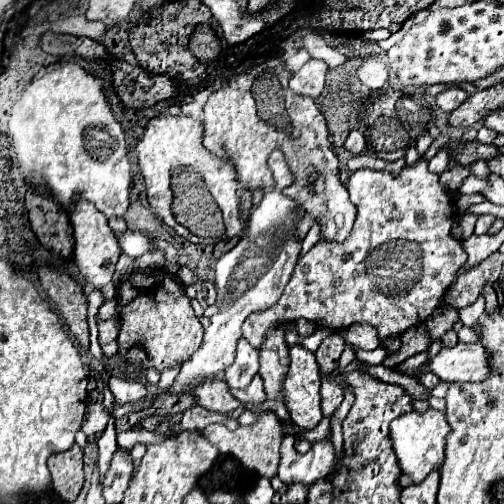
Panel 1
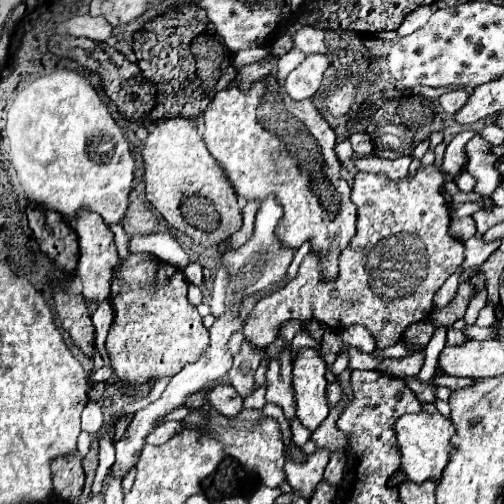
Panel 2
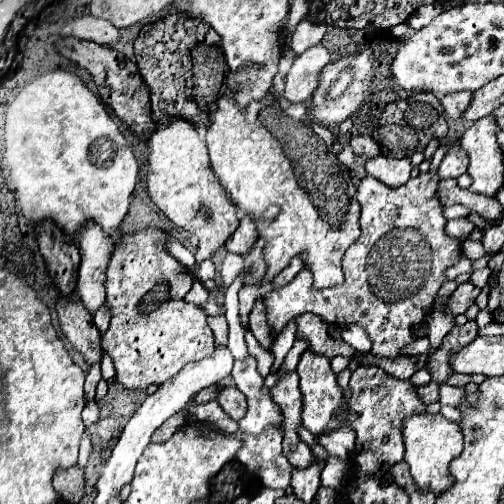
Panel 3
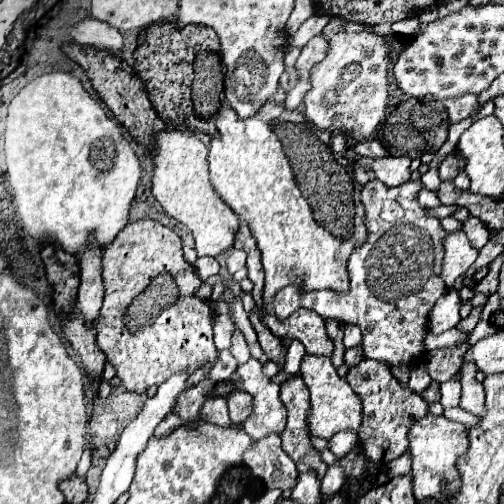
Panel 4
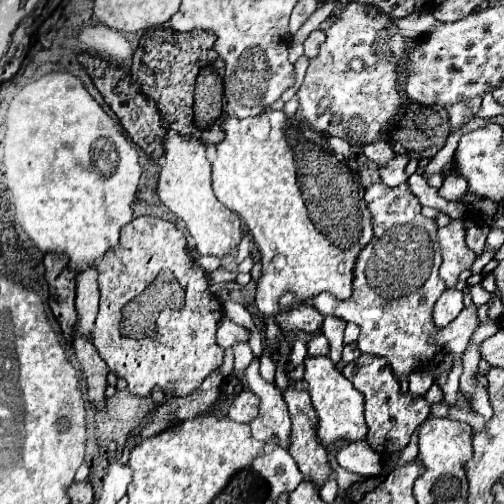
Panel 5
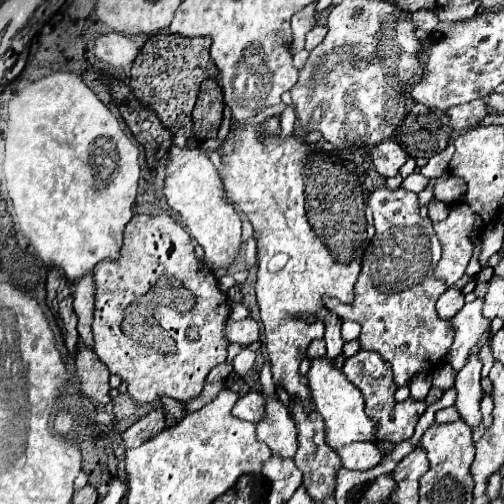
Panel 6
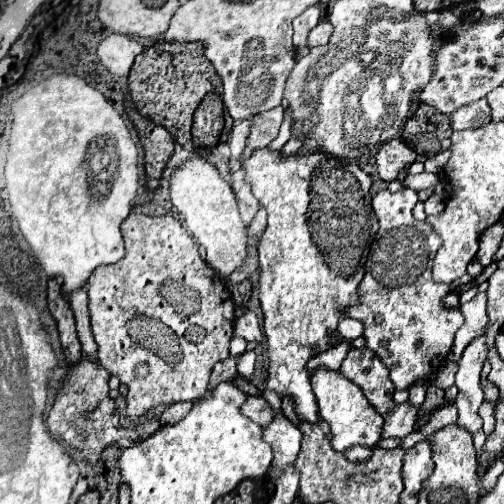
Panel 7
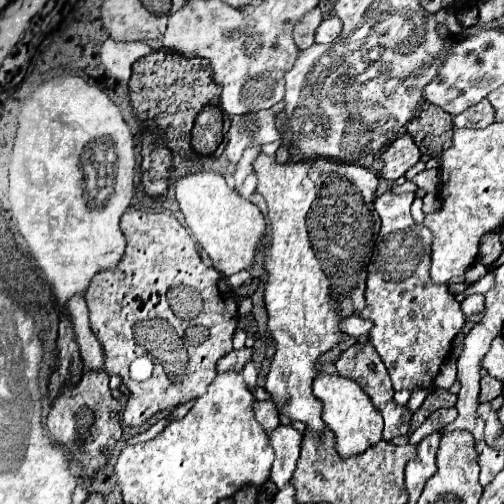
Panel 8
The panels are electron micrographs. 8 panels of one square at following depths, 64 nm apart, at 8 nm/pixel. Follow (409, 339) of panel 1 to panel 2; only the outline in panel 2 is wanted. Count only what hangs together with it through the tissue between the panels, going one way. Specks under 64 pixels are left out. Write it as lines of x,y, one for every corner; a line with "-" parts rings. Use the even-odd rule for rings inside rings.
422,321
412,324
403,334
402,340
415,350
423,350
434,332
432,324

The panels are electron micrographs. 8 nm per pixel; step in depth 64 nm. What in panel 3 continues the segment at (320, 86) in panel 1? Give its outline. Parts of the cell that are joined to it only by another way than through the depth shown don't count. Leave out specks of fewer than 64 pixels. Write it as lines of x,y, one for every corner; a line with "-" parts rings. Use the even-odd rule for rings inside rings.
318,44
318,46
312,46
310,50
306,50
304,54
300,54
294,62
294,66
290,68
288,72
288,78
286,78
286,90
284,90
284,96
292,102
292,104
298,104
298,102
306,102
312,92
316,90
318,86
318,76
322,72
322,68
330,62
330,54
328,50

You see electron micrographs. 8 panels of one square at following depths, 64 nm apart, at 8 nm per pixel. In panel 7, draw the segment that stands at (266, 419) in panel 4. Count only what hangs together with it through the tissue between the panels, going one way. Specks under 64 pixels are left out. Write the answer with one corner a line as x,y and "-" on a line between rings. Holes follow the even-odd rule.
274,412
272,422
262,428
262,438
274,452
274,472
280,472
282,468
294,464
300,450
302,432
282,412

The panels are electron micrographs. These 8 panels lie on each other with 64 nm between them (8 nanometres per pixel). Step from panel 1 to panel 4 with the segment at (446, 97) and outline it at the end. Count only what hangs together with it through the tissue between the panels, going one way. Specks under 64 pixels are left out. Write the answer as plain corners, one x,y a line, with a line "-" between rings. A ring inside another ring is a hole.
464,94
464,96
456,96
456,98
448,98
448,100
444,100
444,108
448,112
448,120
452,124
456,124
456,122
476,114
476,96

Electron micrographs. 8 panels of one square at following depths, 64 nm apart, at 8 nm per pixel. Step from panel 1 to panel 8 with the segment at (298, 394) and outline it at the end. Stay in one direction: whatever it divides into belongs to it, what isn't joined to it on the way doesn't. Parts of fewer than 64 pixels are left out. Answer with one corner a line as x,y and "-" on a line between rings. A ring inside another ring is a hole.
318,374
314,378
314,396
322,402
322,420
336,436
336,452
344,458
366,452
372,444
382,440
382,416
372,406
364,390
348,378
338,374

